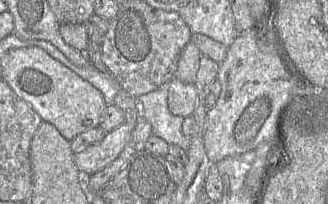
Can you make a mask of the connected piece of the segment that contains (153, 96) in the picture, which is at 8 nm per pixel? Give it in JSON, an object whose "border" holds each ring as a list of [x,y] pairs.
{"border":[[[163,83],[157,89],[136,97],[137,112],[149,122],[153,135],[187,151],[190,139],[181,131],[184,117],[174,115],[168,109],[168,88],[169,83]]]}

